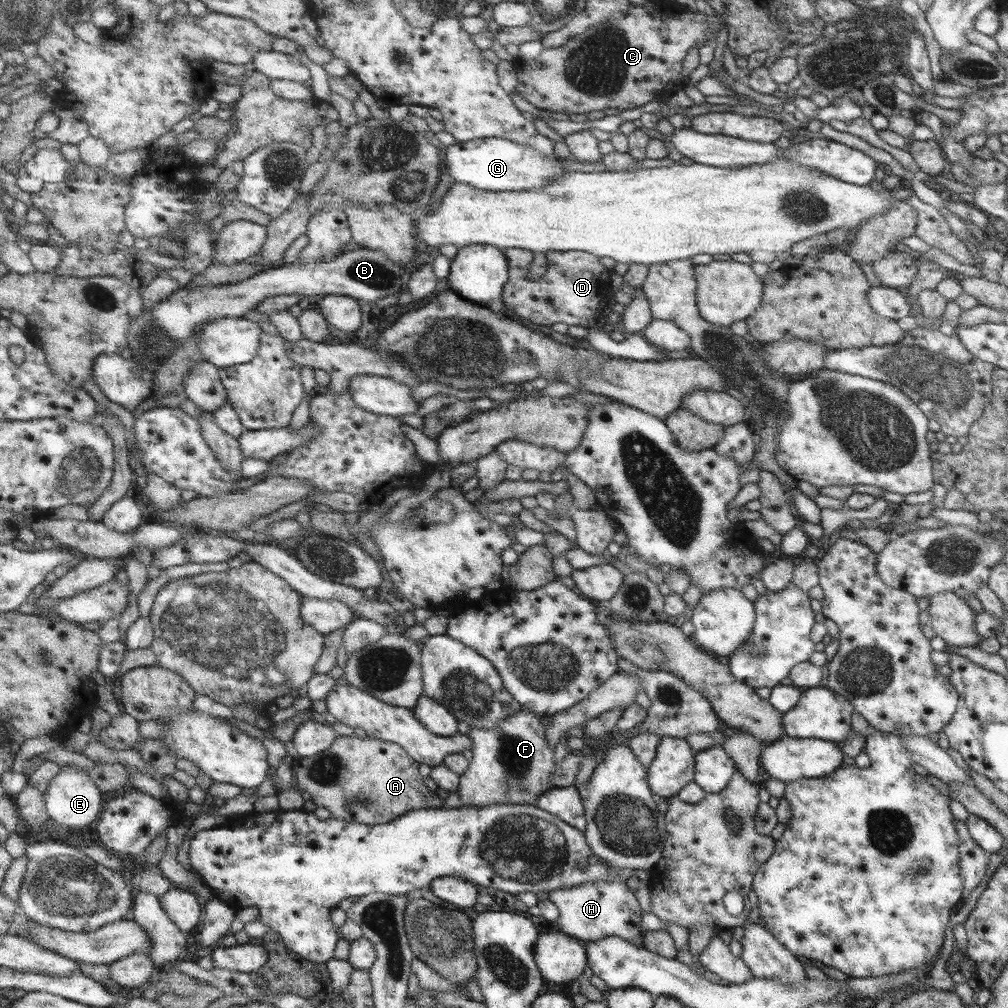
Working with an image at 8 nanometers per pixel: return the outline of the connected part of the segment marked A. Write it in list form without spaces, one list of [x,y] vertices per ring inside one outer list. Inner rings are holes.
[[[356,734],[351,737],[342,735],[330,750],[300,759],[296,767],[298,789],[309,792],[317,806],[330,810],[334,818],[371,826],[382,825],[394,822],[414,810],[442,809],[446,804],[446,799],[440,798],[436,791],[430,790],[428,784],[424,783],[426,777],[420,774],[420,765],[421,762],[398,743],[386,742],[370,736],[361,738]]]

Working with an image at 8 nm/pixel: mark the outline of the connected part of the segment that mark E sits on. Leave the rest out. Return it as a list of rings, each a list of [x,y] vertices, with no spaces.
[[[67,765],[61,768],[61,773],[51,780],[51,785],[44,794],[47,807],[53,820],[60,823],[64,829],[72,832],[87,832],[92,822],[99,822],[102,811],[106,808],[106,796],[101,786],[96,784],[93,776],[77,765]]]

